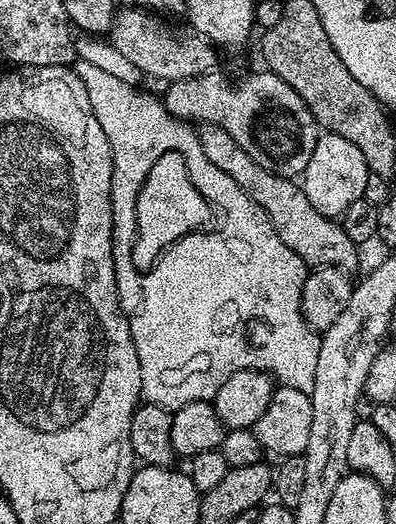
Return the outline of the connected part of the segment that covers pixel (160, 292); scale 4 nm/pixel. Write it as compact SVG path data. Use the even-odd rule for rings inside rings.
M76 60L73 68L85 83L93 115L97 115L101 131L105 131L105 139L109 139L111 197L131 197L133 205L135 189L139 189L147 165L151 165L163 149L171 149L187 153L187 165L195 169L199 189L203 189L211 201L219 201L223 209L231 209L231 213L227 213L227 229L223 229L219 237L191 237L191 241L183 241L183 245L179 245L179 249L159 265L159 273L151 273L151 277L135 277L135 273L131 273L131 260L115 261L119 306L127 317L137 347L137 359L141 359L142 400L172 411L185 403L211 401L229 375L246 369L262 369L270 373L280 386L296 388L310 395L313 375L317 375L320 334L312 329L299 310L301 291L309 272L307 264L299 258L297 251L281 243L281 235L277 235L265 210L253 203L253 199L249 199L249 195L245 195L245 191L241 191L225 171L213 167L205 151L201 151L198 132L188 122L173 117L158 96L154 97L139 85L130 85L93 67L93 63Z

